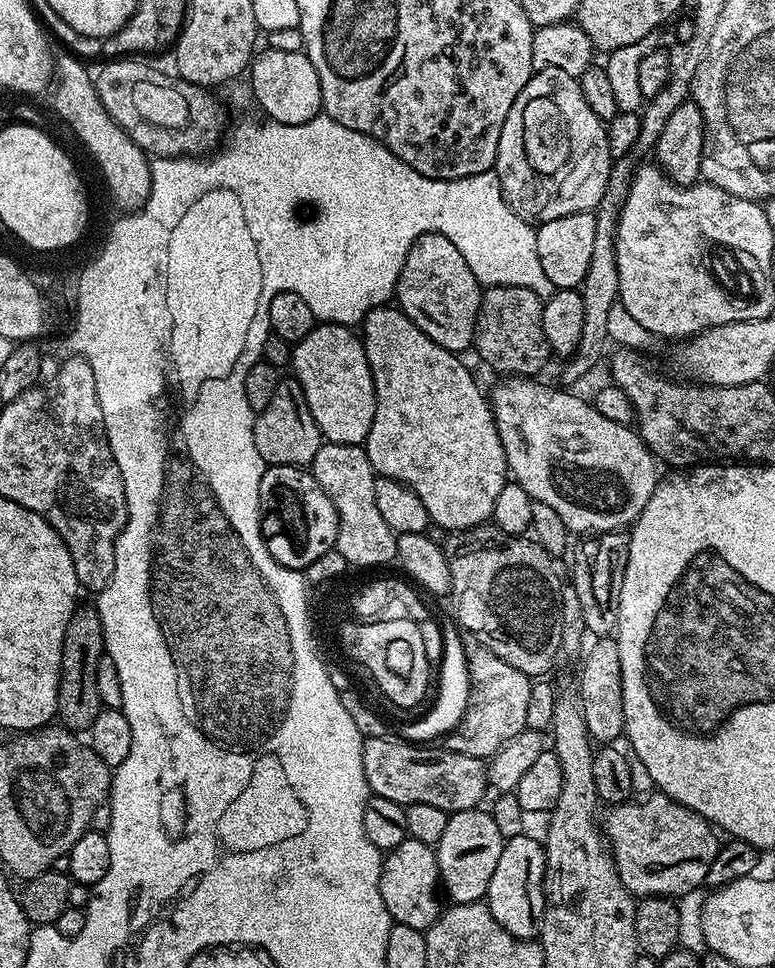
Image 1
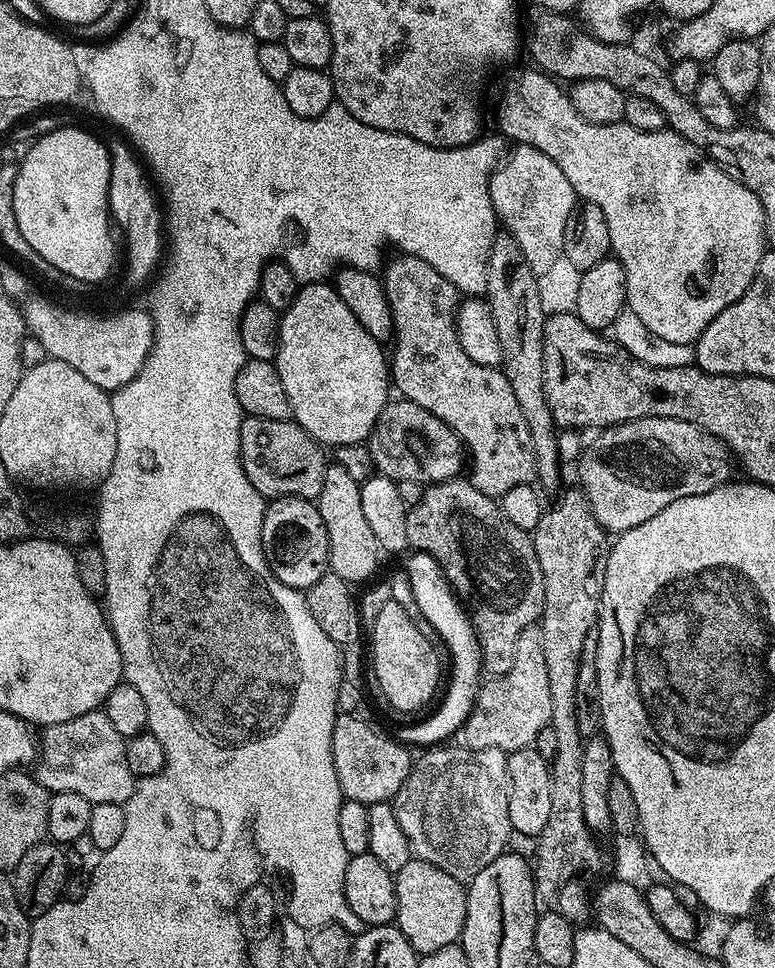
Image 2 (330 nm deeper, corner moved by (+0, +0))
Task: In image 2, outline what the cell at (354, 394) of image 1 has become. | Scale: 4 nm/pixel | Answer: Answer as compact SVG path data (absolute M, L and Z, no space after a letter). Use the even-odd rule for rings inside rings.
M308 282L297 291L294 299L288 302L278 320L278 335L276 337L276 359L274 361L278 370L278 378L282 378L282 387L286 389L286 398L290 398L292 407L292 419L300 424L314 437L321 446L335 446L337 444L364 444L368 435L372 432L374 422L378 422L378 414L382 414L384 405L389 403L388 388L390 392L390 364L386 359L386 352L382 349L381 341L375 340L368 331L350 314L350 306L342 302L342 298L336 292L335 287L328 282Z

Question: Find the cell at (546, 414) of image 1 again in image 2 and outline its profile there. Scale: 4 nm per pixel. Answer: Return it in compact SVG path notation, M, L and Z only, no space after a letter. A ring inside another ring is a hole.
M647 416L641 420L627 420L625 424L609 426L599 433L600 436L592 445L590 443L583 449L582 455L578 460L580 466L579 487L582 489L588 505L592 508L594 518L598 518L598 522L604 527L604 531L609 534L619 534L642 522L654 518L654 514L658 514L658 510L662 510L666 506L670 506L670 502L674 502L683 496L697 496L698 494L706 494L710 490L719 488L729 483L728 475L732 472L732 464L728 461L730 458L729 449L724 447L724 443L716 436L712 436L708 432L703 432L696 424L691 424L685 420L678 418L658 418L657 416Z

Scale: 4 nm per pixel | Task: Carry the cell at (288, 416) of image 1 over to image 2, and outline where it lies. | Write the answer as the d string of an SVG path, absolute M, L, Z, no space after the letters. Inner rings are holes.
M245 415L240 427L240 461L250 486L265 498L301 496L315 501L322 490L325 449L295 420L271 420Z

